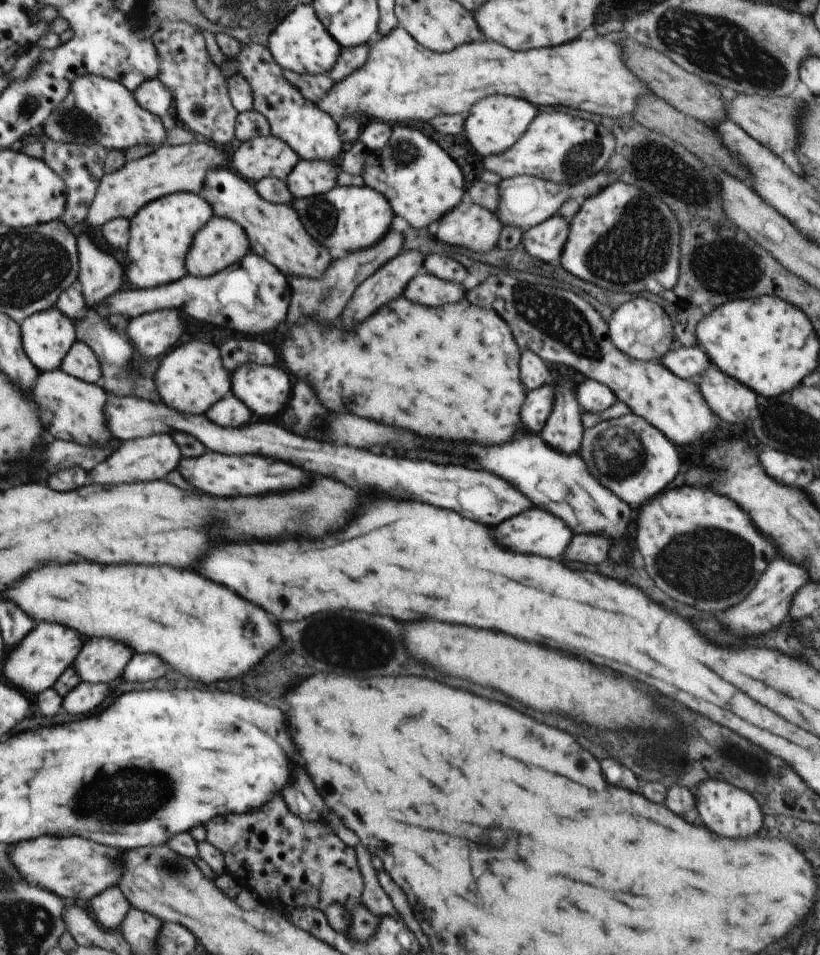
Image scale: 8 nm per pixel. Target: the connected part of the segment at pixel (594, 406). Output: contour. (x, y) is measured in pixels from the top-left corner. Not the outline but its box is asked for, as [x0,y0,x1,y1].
[576,379,616,412]

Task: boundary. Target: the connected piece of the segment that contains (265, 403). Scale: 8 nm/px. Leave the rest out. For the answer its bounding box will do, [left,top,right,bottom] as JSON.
[232,364,290,418]

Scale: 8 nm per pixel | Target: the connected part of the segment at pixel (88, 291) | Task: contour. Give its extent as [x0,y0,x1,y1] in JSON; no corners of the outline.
[78,232,126,308]

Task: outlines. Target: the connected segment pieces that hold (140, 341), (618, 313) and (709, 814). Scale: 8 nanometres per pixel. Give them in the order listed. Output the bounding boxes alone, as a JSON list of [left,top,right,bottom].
[[128,310,184,358],[608,297,675,362],[696,780,762,838]]

